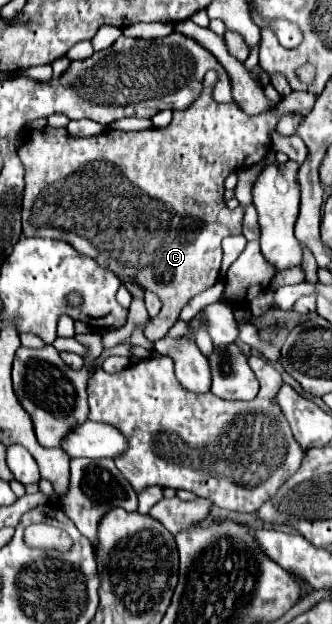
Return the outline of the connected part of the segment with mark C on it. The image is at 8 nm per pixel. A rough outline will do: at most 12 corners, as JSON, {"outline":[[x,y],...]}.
{"outline":[[290,92],[216,106],[212,154],[164,128],[32,130],[22,234],[64,240],[162,300],[148,340],[218,282]]}

